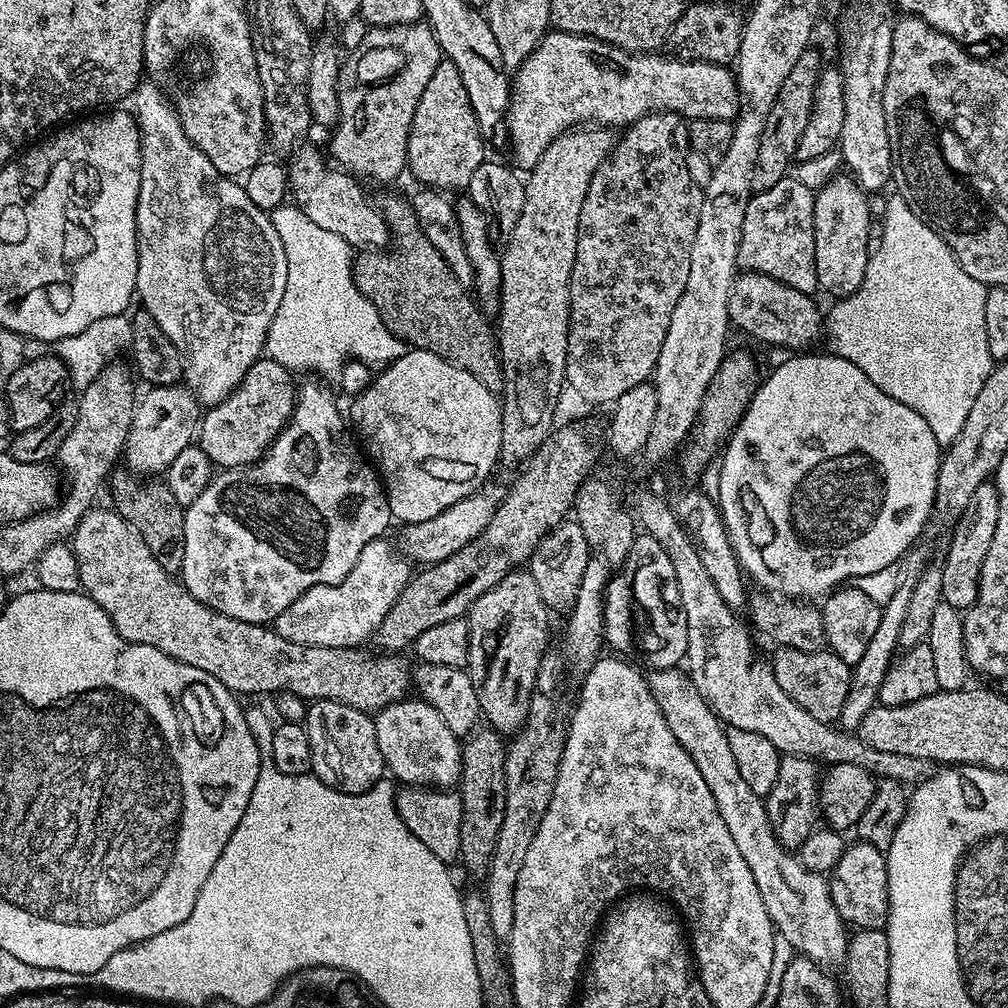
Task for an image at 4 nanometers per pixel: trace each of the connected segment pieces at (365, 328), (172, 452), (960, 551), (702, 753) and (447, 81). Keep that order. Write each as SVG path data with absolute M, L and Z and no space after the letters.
M283 204L273 209L269 216L272 225L278 233L282 241L283 249L286 251L287 258L287 280L286 291L282 296L282 302L279 303L278 312L275 314L274 322L271 323L270 330L267 332L267 342L265 344L265 353L269 359L278 361L280 365L286 366L289 371L298 372L298 370L308 370L310 374L317 374L319 377L328 378L324 376L337 377L349 360L358 360L369 366L372 370L382 370L394 361L396 361L406 351L406 345L403 340L400 340L396 335L390 334L390 330L386 328L386 324L381 321L380 311L374 306L372 302L365 295L362 295L358 290L356 283L352 276L352 261L354 259L354 249L349 245L342 236L337 233L330 232L315 222L311 221L302 210L295 204Z
M183 383L178 384L157 384L147 389L149 392L145 396L139 397L136 409L132 415L130 422L130 430L128 437L124 443L122 460L131 471L145 477L152 478L157 474L163 473L170 462L174 462L174 458L178 458L178 454L182 454L182 450L186 450L193 443L194 437L197 435L202 419L202 405L196 399L192 389Z
M989 482L978 486L966 506L966 510L961 514L960 519L955 521L951 529L952 541L948 544L948 553L944 556L944 564L939 565L942 574L942 601L945 604L954 606L961 610L967 610L978 598L978 586L980 585L980 575L982 574L982 562L986 562L986 554L990 551L990 542L994 542L994 526L998 526L998 506L1000 505L1000 495L995 483Z
M679 667L662 669L660 671L649 671L646 676L650 690L654 694L654 698L658 702L658 706L662 710L662 718L666 718L666 726L670 726L670 734L674 734L674 738L678 738L678 742L686 754L690 754L690 758L694 758L694 766L698 766L702 778L706 778L706 786L710 786L710 794L714 794L714 802L718 802L718 814L722 814L722 822L726 822L726 830L730 830L730 838L734 838L734 843L738 846L738 850L742 854L742 858L746 858L746 866L750 866L750 874L754 874L754 882L758 882L758 894L762 894L762 902L766 902L766 910L772 919L772 926L776 929L779 939L784 940L793 949L793 953L810 958L819 968L825 970L836 970L843 965L846 958L846 950L848 949L849 929L846 927L844 919L838 914L838 910L834 906L834 902L830 898L830 890L828 889L828 880L821 873L812 872L806 868L804 863L800 861L799 855L793 854L789 849L783 848L780 839L774 834L774 830L770 826L770 820L766 814L766 806L761 796L754 794L754 790L750 790L750 786L746 786L746 781L742 779L742 773L738 771L738 762L734 762L734 754L730 750L730 742L725 725L719 716L713 712L712 707L702 698L702 694L698 694L698 690L694 686L694 682L688 677L687 671L681 670Z
M441 59L430 82L426 82L426 90L422 90L422 98L418 98L418 110L414 110L408 139L408 168L421 180L421 185L433 190L464 190L474 170L486 158L484 147L486 141L480 133L478 118L474 118L474 106L470 106L470 94L466 94L458 66Z

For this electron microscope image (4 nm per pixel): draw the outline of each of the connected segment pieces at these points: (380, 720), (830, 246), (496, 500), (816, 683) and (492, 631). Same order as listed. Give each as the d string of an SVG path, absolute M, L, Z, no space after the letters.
M405 698L375 713L378 750L382 750L385 769L401 785L451 789L460 783L462 770L461 737L450 734L450 726L434 706L419 698Z
M843 174L844 176L836 176L828 185L825 186L821 192L815 193L816 201L814 202L814 266L818 270L818 282L820 283L819 291L829 292L832 298L843 298L854 294L858 290L858 286L862 286L862 278L866 278L866 266L868 265L868 258L870 255L870 243L868 239L873 239L874 228L872 232L872 208L868 205L870 200L869 193L865 192L855 180L852 179L851 175Z
M489 482L482 485L474 494L454 502L454 506L442 510L442 514L434 514L434 518L426 518L426 522L403 525L399 529L399 551L416 566L437 564L450 558L450 554L458 554L462 546L474 542L474 538L478 538L478 534L482 534L482 530L490 526L490 518L494 518L494 510L498 510L498 506L504 501L505 491L503 483L500 485Z
M777 647L776 657L771 657L770 663L778 686L802 706L814 718L825 722L839 721L842 702L846 702L846 690L850 690L852 669L843 658L831 650L807 652L793 648Z
M527 570L506 574L506 578L502 578L494 590L486 590L486 594L475 600L468 610L466 619L470 630L470 650L466 671L470 682L474 682L483 719L489 720L487 723L500 734L515 734L528 721L528 712L538 692L540 663L550 648L548 616L550 609L544 605L542 594L538 594L538 582L534 582L532 573Z

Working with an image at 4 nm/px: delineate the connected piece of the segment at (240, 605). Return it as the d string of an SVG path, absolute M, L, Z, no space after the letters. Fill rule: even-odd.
M308 378L305 384L301 383L296 389L296 405L292 411L292 417L288 420L288 425L276 435L276 441L268 447L267 454L254 464L248 464L244 468L225 468L217 471L213 475L212 483L194 498L192 504L184 509L184 557L182 566L178 573L184 588L198 602L210 606L218 614L226 614L226 618L234 618L238 622L250 622L251 624L271 625L306 590L310 590L319 584L337 584L354 570L358 562L358 554L362 554L362 546L371 540L379 540L385 535L388 524L393 523L392 511L388 505L388 496L384 493L384 485L377 469L366 459L361 445L354 439L349 425L346 423L346 416L340 413L340 408L336 405L336 400L332 397L332 392L327 388L327 383L316 378Z

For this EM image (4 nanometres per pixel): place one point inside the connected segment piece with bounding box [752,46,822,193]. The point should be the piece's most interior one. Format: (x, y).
(779, 142)

